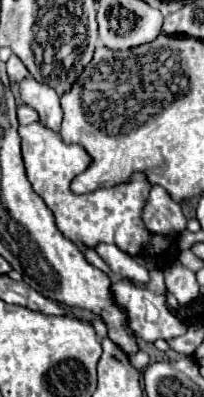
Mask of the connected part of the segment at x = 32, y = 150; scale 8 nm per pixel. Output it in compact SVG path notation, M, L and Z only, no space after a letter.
M31 123L19 127L21 151L27 169L27 179L45 205L53 211L59 231L73 243L83 243L85 247L97 247L99 243L113 243L129 255L151 257L159 269L169 267L177 255L177 235L157 235L145 227L143 207L151 191L151 183L145 173L133 173L127 181L109 187L97 189L91 193L73 193L71 181L91 165L89 153L81 145L63 143L61 135L53 129Z

